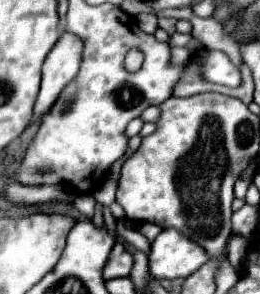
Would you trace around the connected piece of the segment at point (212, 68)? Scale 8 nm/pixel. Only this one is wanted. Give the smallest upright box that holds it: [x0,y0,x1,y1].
[203,51,241,87]

